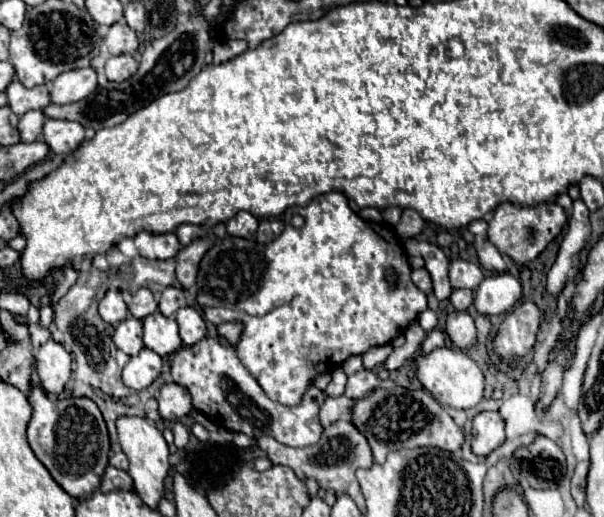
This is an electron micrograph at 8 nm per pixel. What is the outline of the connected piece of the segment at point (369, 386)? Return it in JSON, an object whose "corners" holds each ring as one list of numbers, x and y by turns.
{"corners":[[359,370,359,372,355,372,355,374,351,374,347,378,345,396,347,398,353,398,353,400,359,400,367,392,371,392,371,390,377,390,377,388,391,390,395,386,396,384,390,378,387,380,379,380,375,372,371,372,371,370]]}

